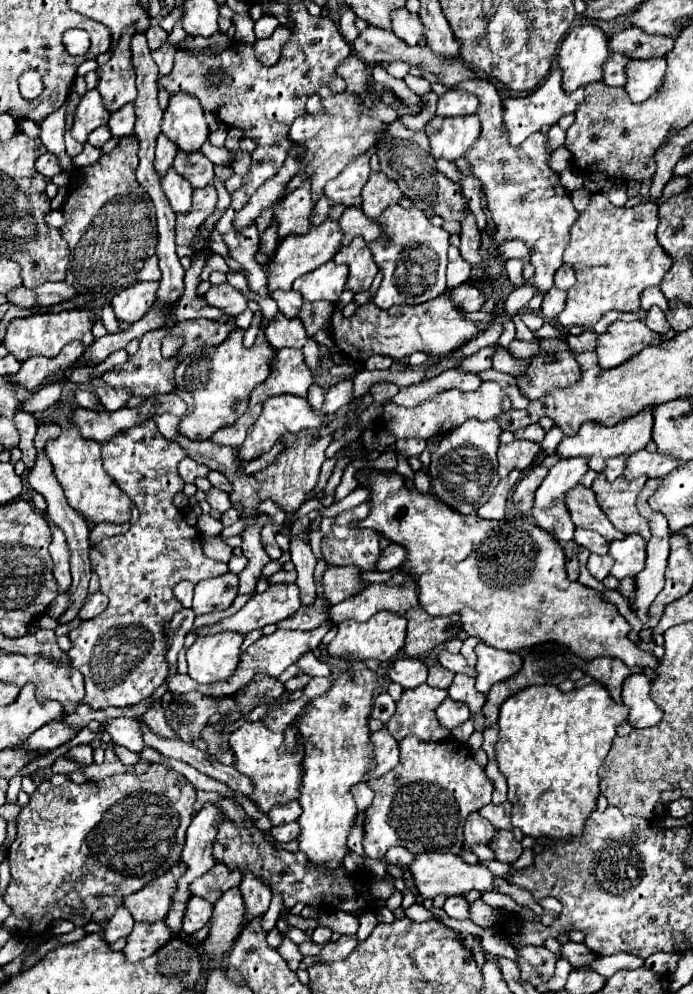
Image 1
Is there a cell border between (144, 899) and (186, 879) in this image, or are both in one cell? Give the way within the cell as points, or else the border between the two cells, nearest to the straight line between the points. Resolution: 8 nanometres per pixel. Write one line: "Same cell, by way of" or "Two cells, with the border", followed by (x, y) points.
Two cells, with the border (164, 921), (174, 906), (174, 893), (176, 892), (176, 887), (178, 887), (178, 879), (183, 876), (184, 871), (187, 871), (186, 865), (181, 861)

